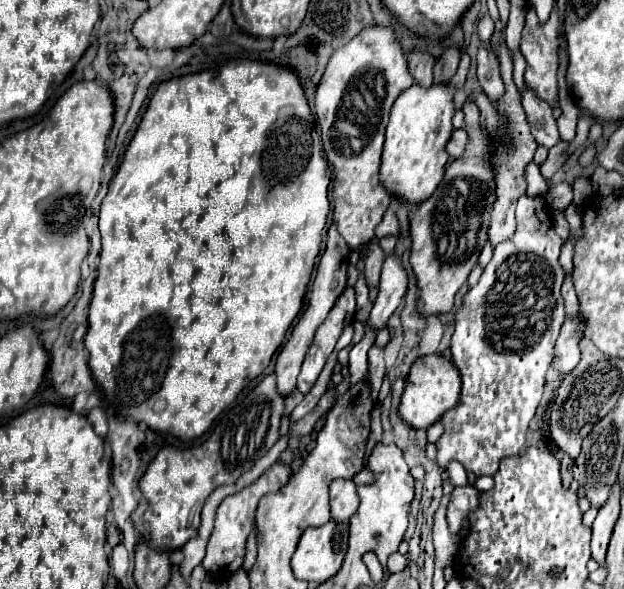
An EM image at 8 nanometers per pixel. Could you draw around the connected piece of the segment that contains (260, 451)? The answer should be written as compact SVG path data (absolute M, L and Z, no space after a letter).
M269 374L265 376L247 396L243 402L237 402L231 410L225 410L221 414L221 418L215 420L213 432L211 436L193 448L173 448L173 446L165 446L159 450L159 454L153 458L153 462L149 464L147 472L141 476L139 480L139 490L141 490L141 500L137 504L137 508L131 514L131 522L133 526L139 530L141 538L153 548L153 550L179 550L183 548L191 538L197 536L199 532L199 524L201 524L201 508L205 498L221 484L233 484L243 472L247 472L253 462L261 456L267 454L267 450L279 440L279 424L281 424L281 414L285 408L285 400L281 396L277 396L277 388L275 388L275 376Z

